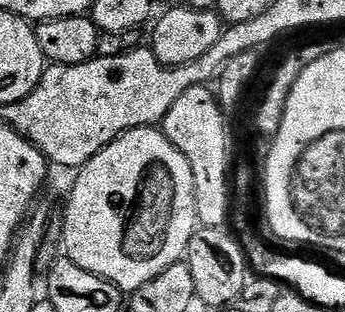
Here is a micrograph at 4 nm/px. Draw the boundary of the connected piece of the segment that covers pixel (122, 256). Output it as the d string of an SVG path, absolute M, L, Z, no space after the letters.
M152 127L136 128L123 133L118 140L111 142L103 151L95 154L95 158L91 158L84 164L76 176L77 181L74 182L73 189L69 192L69 201L65 204L65 225L61 228L61 240L65 243L64 255L71 262L75 262L75 266L83 266L83 270L91 270L91 274L101 276L104 280L110 280L112 284L121 289L122 293L132 294L147 282L151 282L151 278L163 274L167 266L178 263L188 253L193 233L199 227L195 206L195 178L191 174L191 166L187 166L187 158L179 154L179 150L166 138L164 131Z

